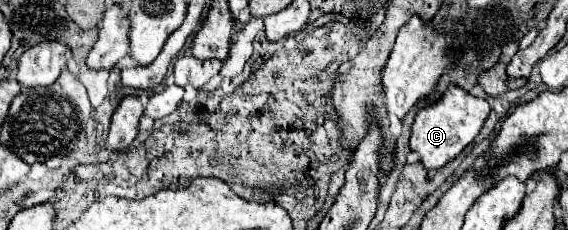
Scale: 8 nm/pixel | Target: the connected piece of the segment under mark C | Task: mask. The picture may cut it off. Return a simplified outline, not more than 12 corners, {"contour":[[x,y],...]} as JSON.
{"contour":[[451,86],[421,108],[409,148],[425,168],[453,160],[491,108]]}

